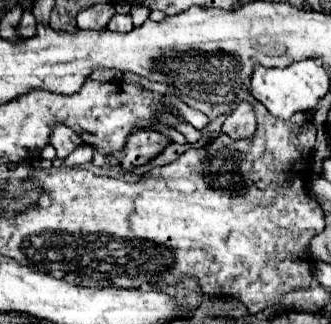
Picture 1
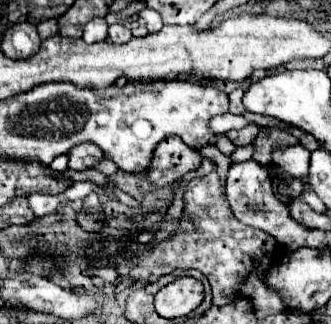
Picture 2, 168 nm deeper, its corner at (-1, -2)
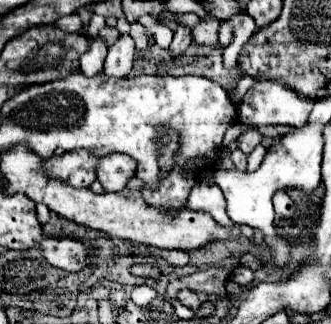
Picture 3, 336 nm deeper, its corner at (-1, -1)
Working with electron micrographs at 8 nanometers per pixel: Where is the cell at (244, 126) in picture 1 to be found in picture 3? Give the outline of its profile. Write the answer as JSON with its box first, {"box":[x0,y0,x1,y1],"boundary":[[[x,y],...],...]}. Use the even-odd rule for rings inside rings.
{"box":[238,129,262,155],"boundary":[[[248,129],[248,131],[238,139],[238,149],[248,155],[248,153],[254,151],[256,145],[260,145],[260,141],[262,141],[260,131],[258,131],[258,129]]]}

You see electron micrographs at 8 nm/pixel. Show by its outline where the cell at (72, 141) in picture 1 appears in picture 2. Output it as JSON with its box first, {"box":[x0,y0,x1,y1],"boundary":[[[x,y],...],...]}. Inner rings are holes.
{"box":[68,142,102,170],"boundary":[[[84,142],[84,144],[78,144],[74,146],[74,150],[68,152],[68,166],[72,170],[86,170],[86,168],[92,168],[94,162],[102,160],[102,150],[90,142]]]}

